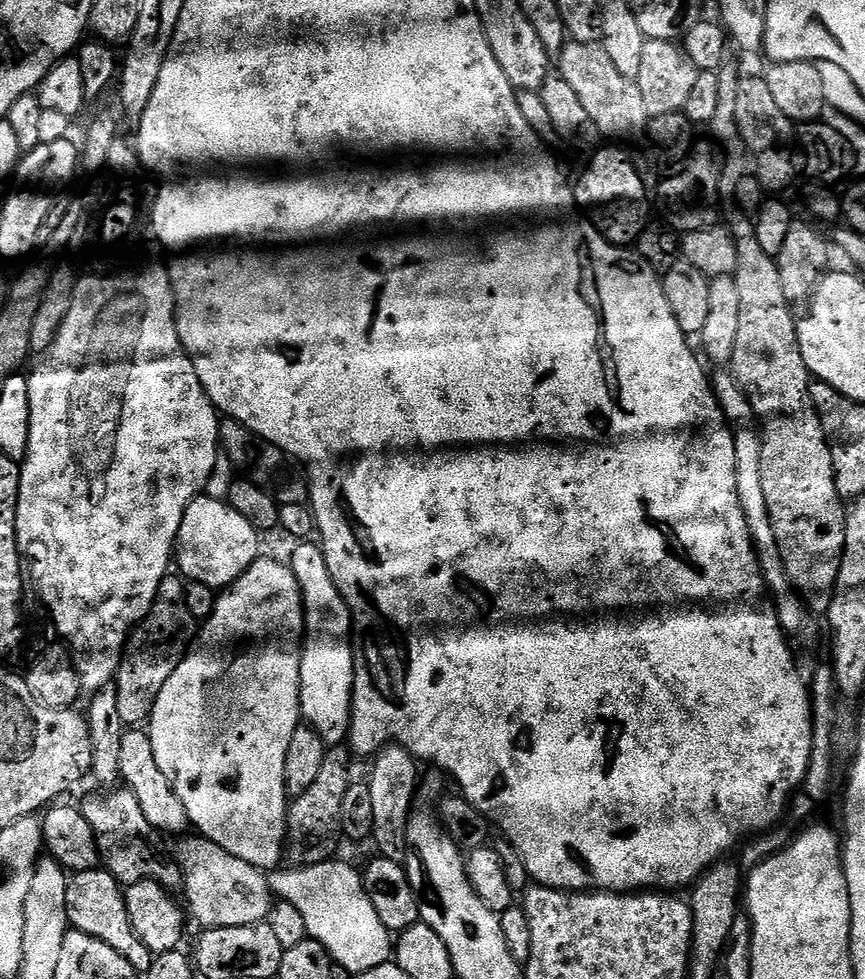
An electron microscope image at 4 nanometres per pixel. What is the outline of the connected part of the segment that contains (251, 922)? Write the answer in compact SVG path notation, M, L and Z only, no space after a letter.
M203 838L196 840L185 839L185 844L180 848L180 868L184 871L184 896L188 899L186 912L201 925L201 929L225 928L226 926L260 926L268 919L268 913L272 911L274 895L268 888L268 877L261 869L253 864L248 864L245 860L239 860L230 853L217 847Z

